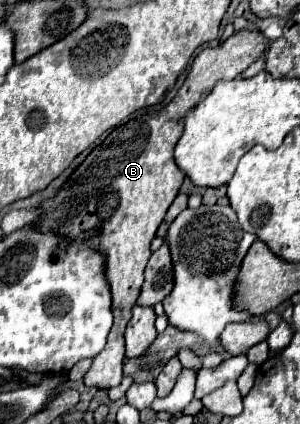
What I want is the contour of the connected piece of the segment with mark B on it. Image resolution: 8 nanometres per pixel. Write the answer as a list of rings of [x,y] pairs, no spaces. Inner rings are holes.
[[[239,31],[219,47],[203,49],[193,59],[181,89],[169,105],[155,113],[147,113],[147,119],[145,115],[139,115],[115,127],[71,173],[57,195],[41,201],[39,209],[43,213],[35,223],[31,223],[33,227],[41,233],[55,233],[65,241],[97,231],[97,235],[89,235],[87,243],[105,257],[105,277],[111,287],[111,311],[115,321],[105,349],[93,359],[91,369],[83,377],[87,387],[113,389],[123,379],[123,331],[141,291],[143,271],[151,257],[149,245],[185,179],[173,161],[173,147],[183,133],[183,117],[187,109],[207,97],[217,81],[235,79],[241,75],[265,51],[267,45],[269,41],[259,31]]]

